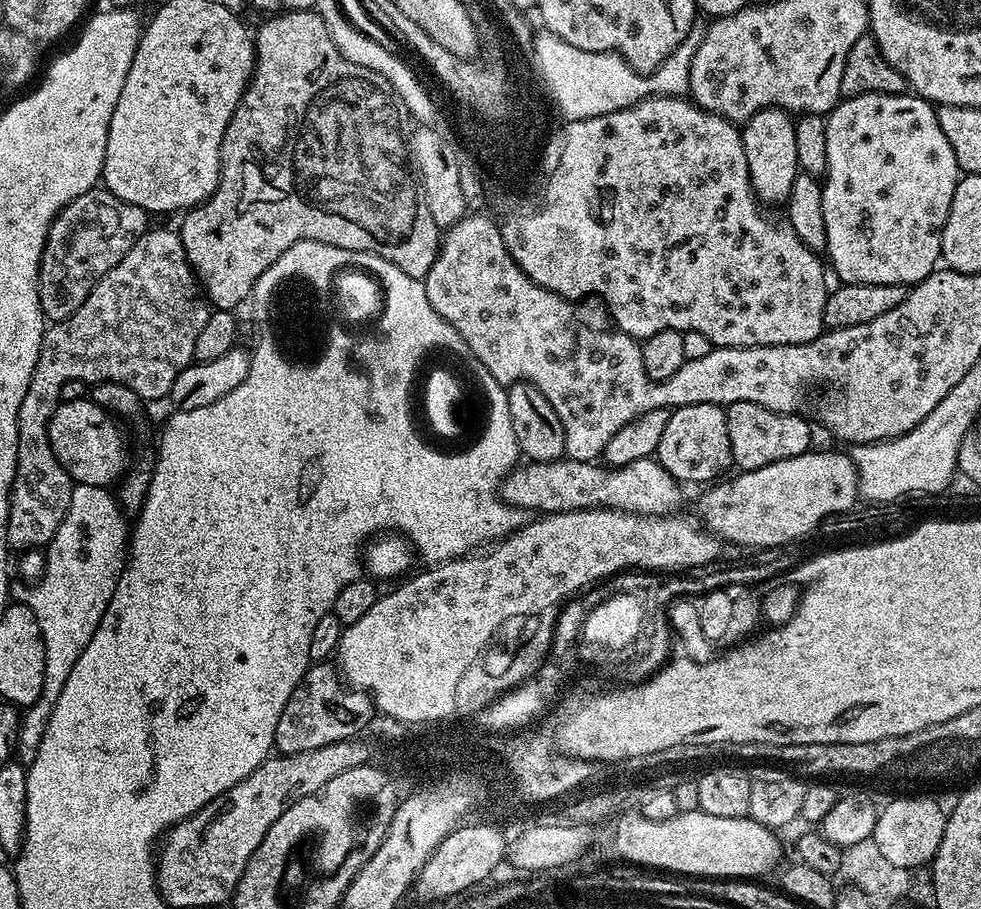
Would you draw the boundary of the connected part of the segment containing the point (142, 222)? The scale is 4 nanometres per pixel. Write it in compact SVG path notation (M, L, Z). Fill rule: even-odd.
M103 186L91 188L86 194L74 198L56 215L56 219L48 227L48 237L44 243L44 253L40 259L40 273L38 274L38 298L44 311L44 319L48 322L65 320L86 302L90 290L103 278L118 262L122 262L124 255L134 246L139 236L149 231L149 213L134 206L130 202L122 202L114 193Z

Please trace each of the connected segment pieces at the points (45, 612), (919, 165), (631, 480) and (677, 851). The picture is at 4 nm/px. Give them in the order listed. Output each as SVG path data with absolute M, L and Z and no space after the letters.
M75 483L66 516L54 538L46 545L43 574L30 585L13 587L13 599L34 610L42 632L45 659L42 694L37 702L23 711L17 725L14 750L17 761L25 766L32 764L37 757L42 734L49 726L50 714L62 694L66 679L70 678L74 663L78 662L82 650L94 636L117 588L117 578L125 566L130 542L130 530L125 519L127 517L119 501L108 488Z
M862 94L841 99L840 103L827 113L826 119L826 166L827 172L822 177L822 219L826 221L826 260L836 271L840 284L902 284L911 286L920 284L932 272L937 271L941 263L940 243L942 230L946 226L946 218L950 214L950 202L960 181L961 171L954 158L954 150L950 150L950 142L946 142L946 134L942 134L942 126L938 126L936 108L915 94L895 96L894 94Z
M567 458L537 464L528 462L523 466L513 468L504 477L499 493L508 504L529 513L532 511L532 514L573 512L583 508L617 508L623 512L636 512L640 516L667 516L679 509L676 507L680 504L681 485L655 458L630 462L621 468Z
M702 811L682 812L674 818L666 818L666 822L650 822L639 814L625 814L612 826L612 833L608 836L608 852L613 856L613 861L639 865L662 873L679 873L687 877L764 878L772 867L775 869L781 863L780 840L776 837L779 835L749 815L717 818L715 814Z

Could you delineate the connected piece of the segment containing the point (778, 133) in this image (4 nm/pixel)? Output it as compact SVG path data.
M763 108L744 121L740 137L746 150L746 166L750 170L752 188L765 205L787 201L790 186L800 172L798 153L794 143L796 120L781 108Z

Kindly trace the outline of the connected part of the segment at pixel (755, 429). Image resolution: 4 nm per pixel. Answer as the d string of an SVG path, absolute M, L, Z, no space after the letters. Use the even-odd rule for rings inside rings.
M734 402L726 408L726 430L730 430L732 463L740 472L758 470L770 466L770 462L782 462L809 451L812 444L812 428L803 415L794 412L766 410L754 402Z

